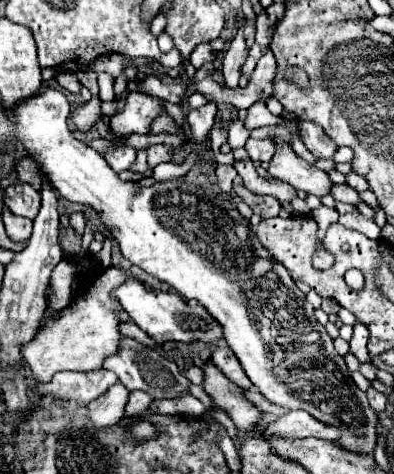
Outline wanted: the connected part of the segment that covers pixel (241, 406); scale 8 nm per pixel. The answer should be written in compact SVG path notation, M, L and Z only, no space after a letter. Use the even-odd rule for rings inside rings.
M212 362L204 366L202 384L206 394L214 398L214 404L228 412L238 430L254 430L260 412L242 396L242 388L230 384L228 378L222 378L222 374L218 374L218 368Z

